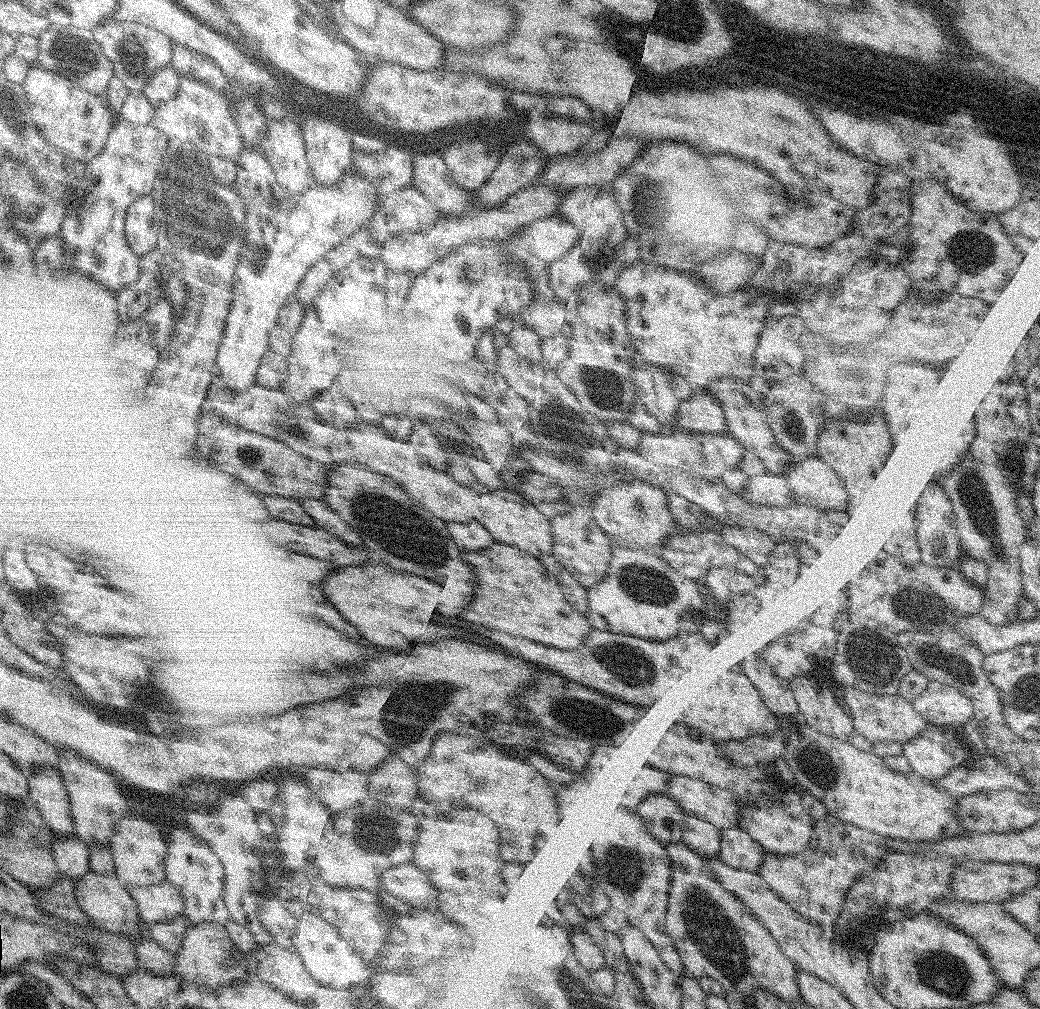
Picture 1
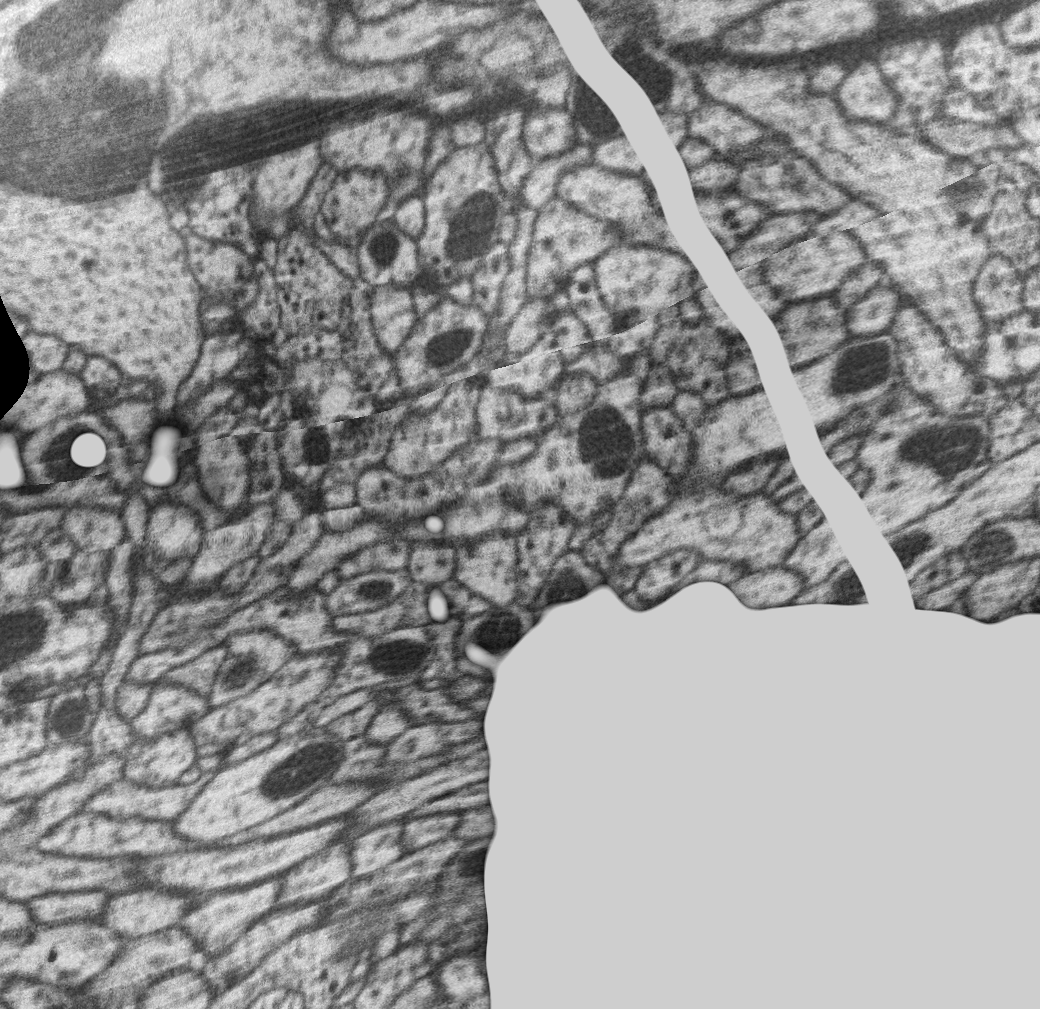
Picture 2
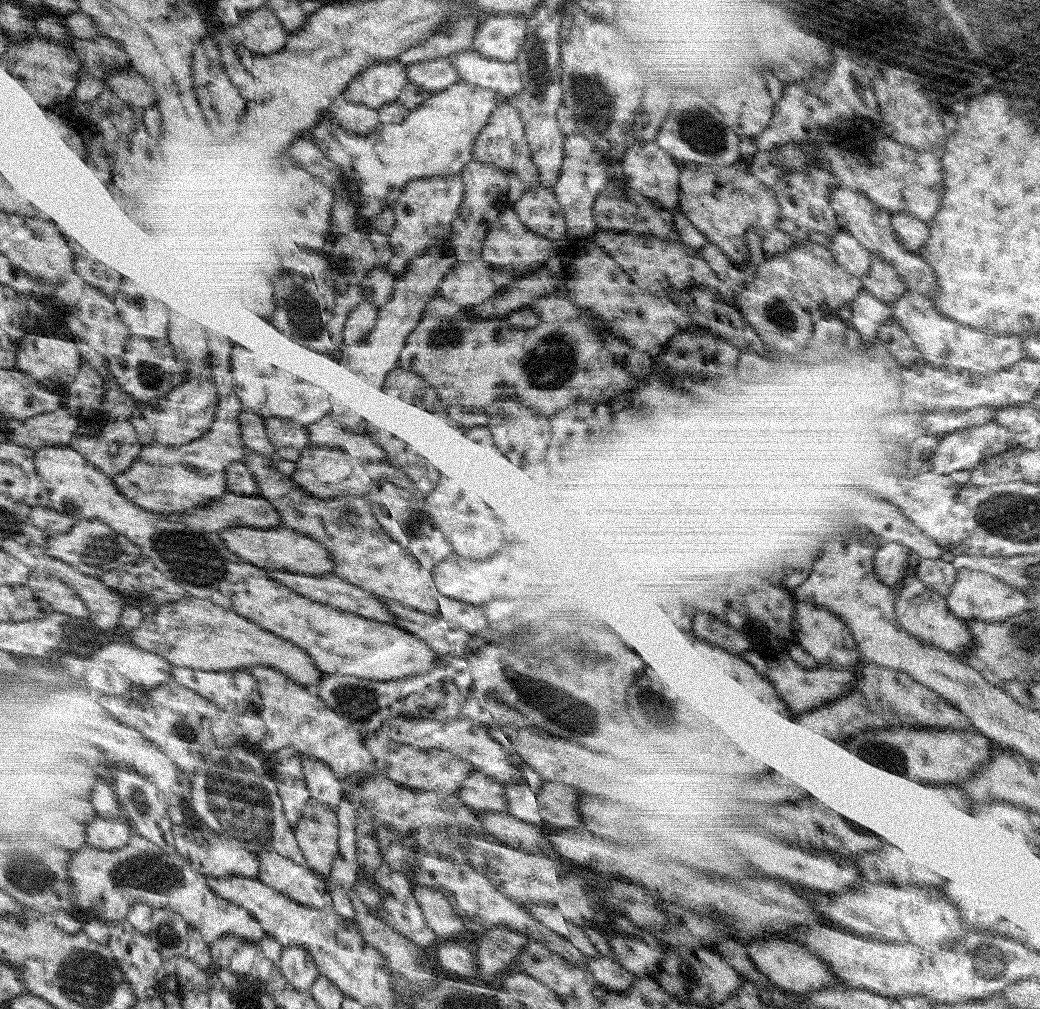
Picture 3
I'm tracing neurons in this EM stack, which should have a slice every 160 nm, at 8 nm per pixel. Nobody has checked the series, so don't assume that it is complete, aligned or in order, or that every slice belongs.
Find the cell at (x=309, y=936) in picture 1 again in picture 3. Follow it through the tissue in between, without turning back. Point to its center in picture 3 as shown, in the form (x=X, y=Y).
(x=297, y=966)

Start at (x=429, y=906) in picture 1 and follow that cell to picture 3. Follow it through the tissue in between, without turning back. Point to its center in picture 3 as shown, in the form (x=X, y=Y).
(x=302, y=885)

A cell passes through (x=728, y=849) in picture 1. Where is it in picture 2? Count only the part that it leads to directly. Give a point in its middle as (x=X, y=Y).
(x=373, y=850)

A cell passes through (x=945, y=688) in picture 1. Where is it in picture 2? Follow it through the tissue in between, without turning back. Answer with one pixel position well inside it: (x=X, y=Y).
(x=130, y=699)

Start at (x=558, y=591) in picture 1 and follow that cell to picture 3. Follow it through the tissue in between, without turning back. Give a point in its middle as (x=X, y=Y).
(x=366, y=554)

